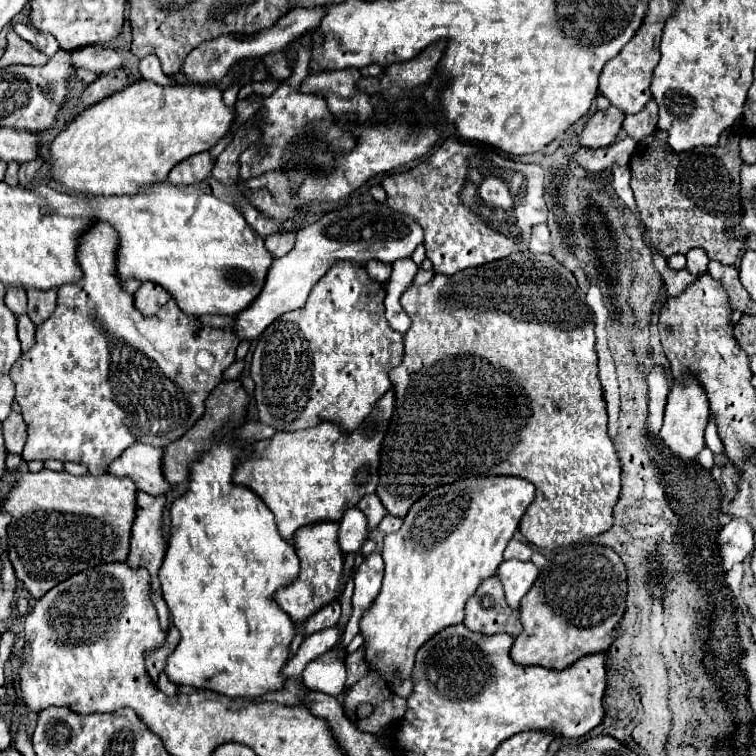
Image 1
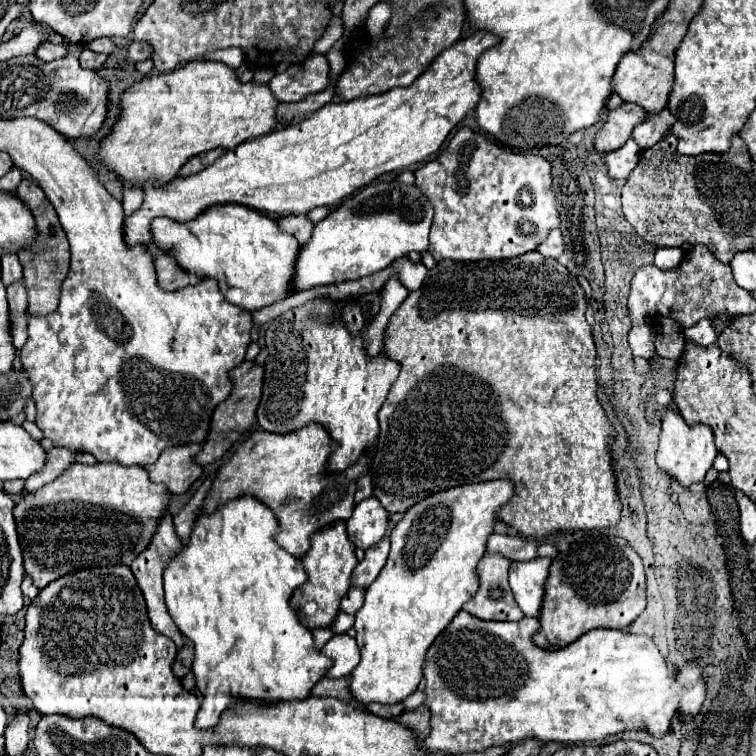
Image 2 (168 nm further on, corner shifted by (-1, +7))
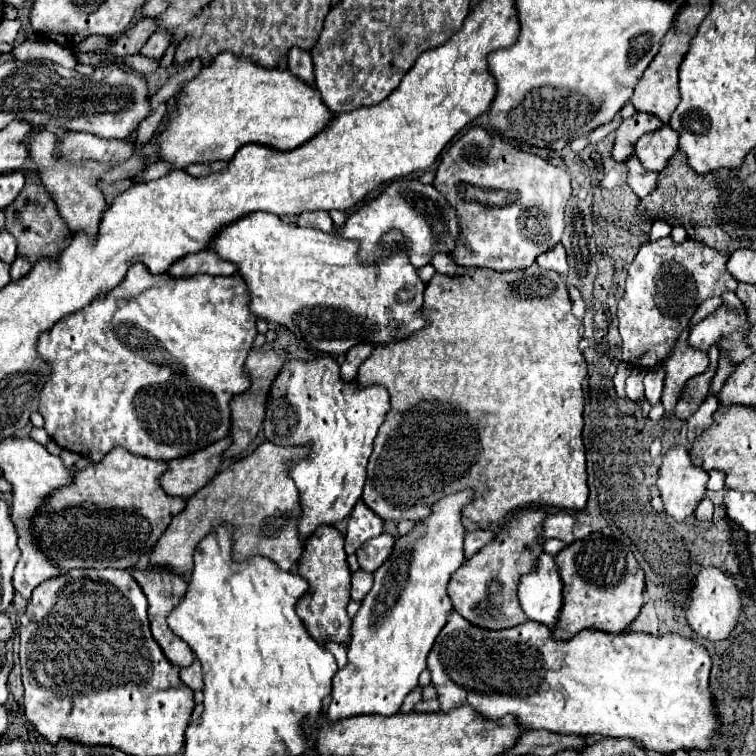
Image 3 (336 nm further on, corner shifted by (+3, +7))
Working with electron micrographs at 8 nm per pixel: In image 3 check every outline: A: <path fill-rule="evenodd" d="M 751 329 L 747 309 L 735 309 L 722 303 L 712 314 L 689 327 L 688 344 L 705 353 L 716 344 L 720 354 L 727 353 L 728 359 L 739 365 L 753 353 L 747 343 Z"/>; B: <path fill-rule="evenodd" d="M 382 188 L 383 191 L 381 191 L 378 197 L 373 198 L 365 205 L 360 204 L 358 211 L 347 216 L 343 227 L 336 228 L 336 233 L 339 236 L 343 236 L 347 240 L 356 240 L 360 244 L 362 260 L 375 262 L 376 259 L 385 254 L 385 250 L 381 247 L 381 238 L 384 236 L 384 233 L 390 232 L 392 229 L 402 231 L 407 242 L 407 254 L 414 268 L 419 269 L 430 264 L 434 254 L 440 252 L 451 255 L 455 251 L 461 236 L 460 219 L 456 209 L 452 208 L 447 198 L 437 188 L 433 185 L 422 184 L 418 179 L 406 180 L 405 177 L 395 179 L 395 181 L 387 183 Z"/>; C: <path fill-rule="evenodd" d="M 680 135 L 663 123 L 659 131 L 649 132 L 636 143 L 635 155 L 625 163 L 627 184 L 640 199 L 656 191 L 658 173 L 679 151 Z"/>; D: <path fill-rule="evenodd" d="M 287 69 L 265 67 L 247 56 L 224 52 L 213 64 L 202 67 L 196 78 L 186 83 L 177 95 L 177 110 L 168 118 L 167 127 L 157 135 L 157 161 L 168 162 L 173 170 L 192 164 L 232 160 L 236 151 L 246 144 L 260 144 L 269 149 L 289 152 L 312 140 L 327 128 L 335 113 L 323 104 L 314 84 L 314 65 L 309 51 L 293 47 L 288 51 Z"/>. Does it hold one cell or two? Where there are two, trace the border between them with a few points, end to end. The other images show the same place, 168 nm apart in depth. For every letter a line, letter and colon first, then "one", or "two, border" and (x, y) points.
A: one
B: one
C: two, border (635, 154), (635, 157), (645, 167), (657, 173)
D: two, border (287, 68), (303, 81), (312, 85)

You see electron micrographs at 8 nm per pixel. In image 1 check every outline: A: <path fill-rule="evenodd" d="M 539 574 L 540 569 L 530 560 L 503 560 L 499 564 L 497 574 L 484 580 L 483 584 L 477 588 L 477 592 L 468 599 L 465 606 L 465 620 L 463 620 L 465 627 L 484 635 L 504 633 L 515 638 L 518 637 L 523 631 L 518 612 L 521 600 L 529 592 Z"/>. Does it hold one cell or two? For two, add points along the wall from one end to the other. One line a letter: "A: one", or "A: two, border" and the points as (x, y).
A: two, border (497, 573), (499, 582), (503, 587), (506, 603), (512, 610), (517, 611)

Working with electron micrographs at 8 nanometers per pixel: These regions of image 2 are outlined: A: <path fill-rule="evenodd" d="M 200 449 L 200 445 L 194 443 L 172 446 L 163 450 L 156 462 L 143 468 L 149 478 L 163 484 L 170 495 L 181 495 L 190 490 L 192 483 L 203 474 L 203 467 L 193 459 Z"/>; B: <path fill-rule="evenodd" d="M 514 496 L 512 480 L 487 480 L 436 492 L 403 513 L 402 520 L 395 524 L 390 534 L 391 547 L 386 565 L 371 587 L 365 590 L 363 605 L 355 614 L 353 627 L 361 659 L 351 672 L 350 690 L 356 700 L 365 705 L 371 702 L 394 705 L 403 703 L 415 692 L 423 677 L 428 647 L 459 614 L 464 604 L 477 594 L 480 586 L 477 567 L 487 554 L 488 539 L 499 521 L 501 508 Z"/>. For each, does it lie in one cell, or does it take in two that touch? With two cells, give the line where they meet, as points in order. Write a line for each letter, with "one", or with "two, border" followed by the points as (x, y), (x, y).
A: one
B: one

